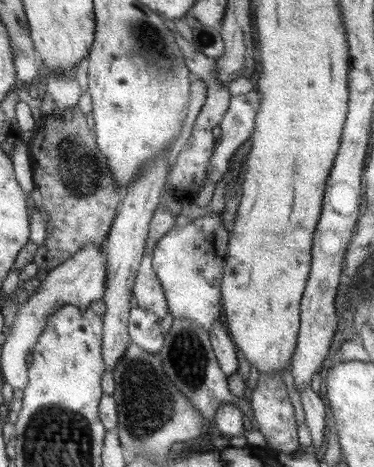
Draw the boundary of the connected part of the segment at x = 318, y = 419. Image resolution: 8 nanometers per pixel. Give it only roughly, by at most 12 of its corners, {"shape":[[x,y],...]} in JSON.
{"shape":[[307,385],[301,393],[303,415],[313,447],[319,451],[325,431],[325,407]]}

